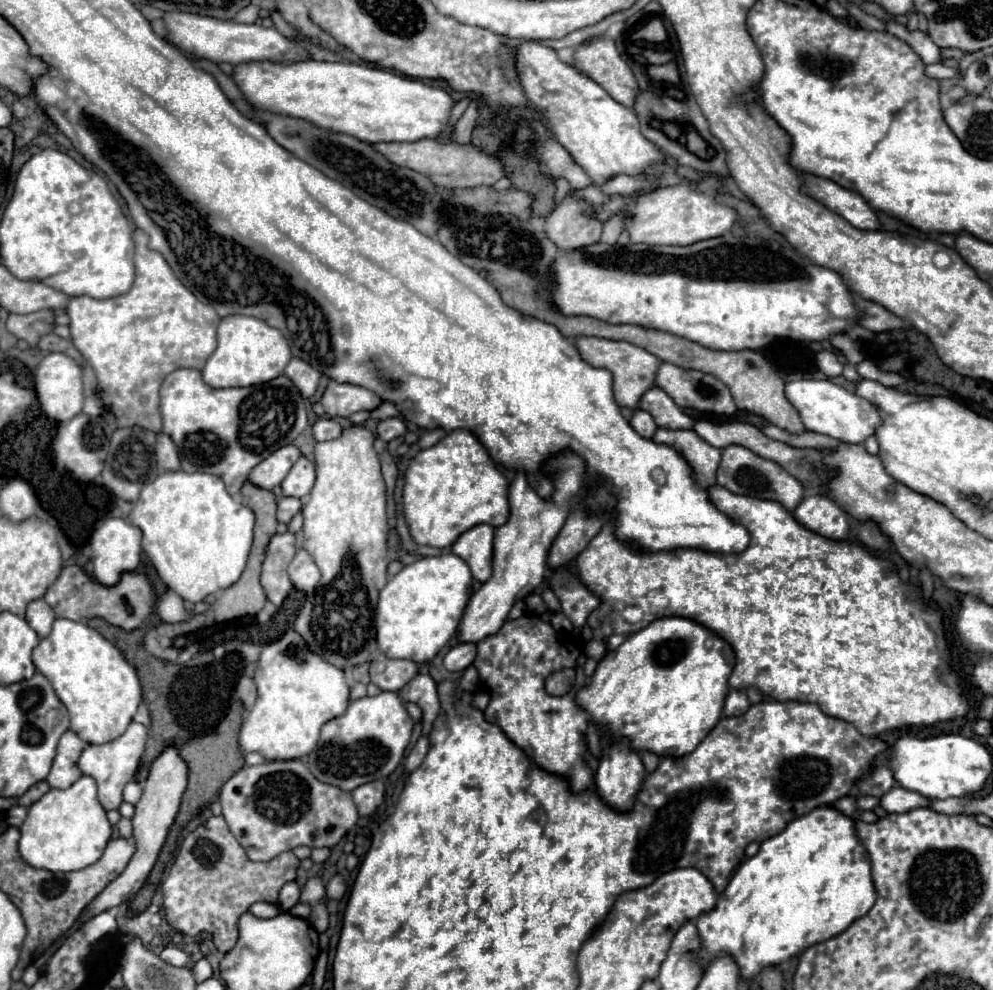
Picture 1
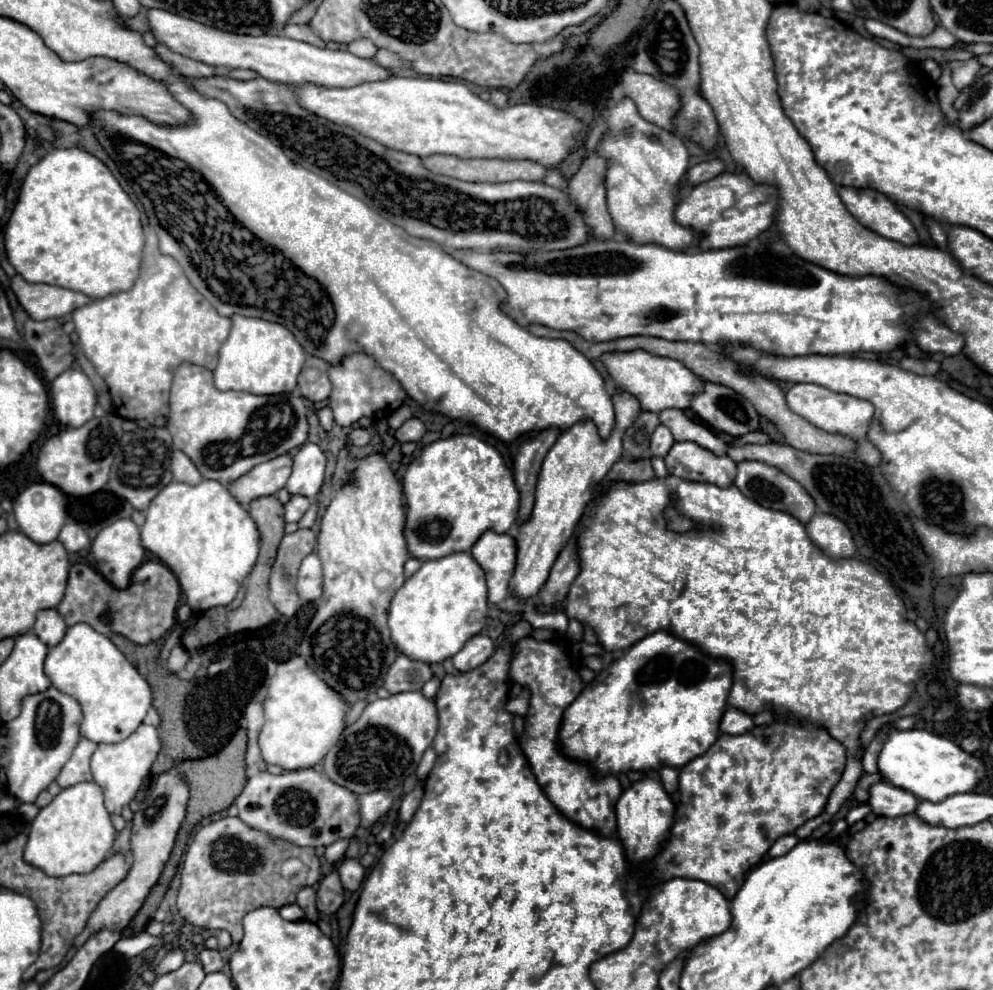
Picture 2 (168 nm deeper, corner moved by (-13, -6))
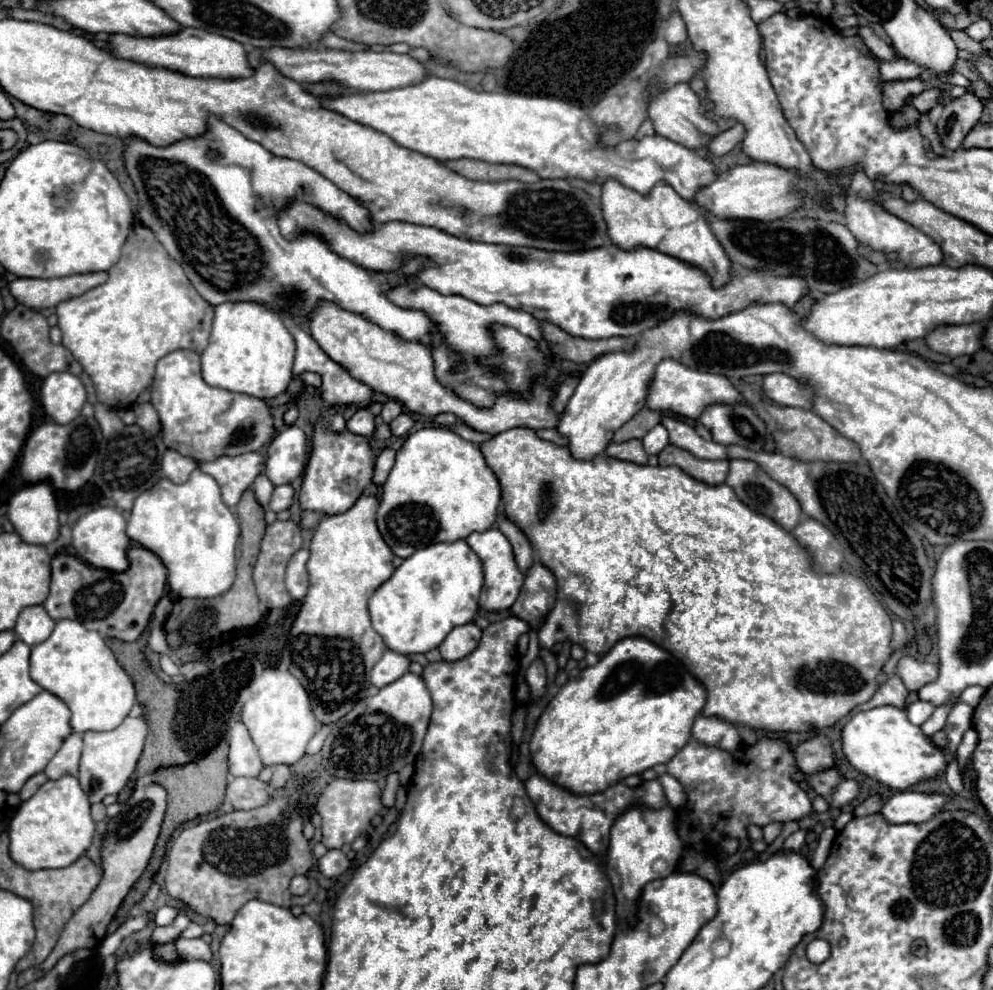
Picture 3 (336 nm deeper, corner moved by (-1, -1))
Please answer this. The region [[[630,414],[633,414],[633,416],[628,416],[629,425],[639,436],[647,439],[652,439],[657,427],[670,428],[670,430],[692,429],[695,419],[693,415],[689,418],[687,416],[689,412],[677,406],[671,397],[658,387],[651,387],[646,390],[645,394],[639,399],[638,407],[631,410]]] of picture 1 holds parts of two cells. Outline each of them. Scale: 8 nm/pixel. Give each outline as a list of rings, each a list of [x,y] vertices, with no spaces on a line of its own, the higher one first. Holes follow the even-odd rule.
[[[651,387],[639,399],[638,409],[649,412],[653,421],[660,428],[670,430],[692,429],[695,416],[687,416],[689,412],[677,406],[664,390]]]
[[[638,408],[631,410],[630,414],[633,414],[633,416],[629,415],[628,421],[629,425],[633,427],[633,430],[643,438],[652,439],[658,426],[657,423],[653,421],[651,414]]]

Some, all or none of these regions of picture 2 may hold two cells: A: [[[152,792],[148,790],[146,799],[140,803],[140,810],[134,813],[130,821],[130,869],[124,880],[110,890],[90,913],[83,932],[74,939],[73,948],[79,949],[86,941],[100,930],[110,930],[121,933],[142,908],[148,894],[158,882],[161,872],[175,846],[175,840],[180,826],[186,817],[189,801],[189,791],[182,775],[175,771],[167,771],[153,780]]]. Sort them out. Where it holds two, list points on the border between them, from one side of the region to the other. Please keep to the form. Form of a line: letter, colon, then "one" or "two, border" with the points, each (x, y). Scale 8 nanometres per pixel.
A: one

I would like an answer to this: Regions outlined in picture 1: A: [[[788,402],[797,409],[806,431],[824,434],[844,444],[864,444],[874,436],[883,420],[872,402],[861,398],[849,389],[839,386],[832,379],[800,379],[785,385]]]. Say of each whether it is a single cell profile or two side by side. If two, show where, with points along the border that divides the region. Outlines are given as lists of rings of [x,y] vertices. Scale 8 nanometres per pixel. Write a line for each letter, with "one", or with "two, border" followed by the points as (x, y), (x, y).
A: one

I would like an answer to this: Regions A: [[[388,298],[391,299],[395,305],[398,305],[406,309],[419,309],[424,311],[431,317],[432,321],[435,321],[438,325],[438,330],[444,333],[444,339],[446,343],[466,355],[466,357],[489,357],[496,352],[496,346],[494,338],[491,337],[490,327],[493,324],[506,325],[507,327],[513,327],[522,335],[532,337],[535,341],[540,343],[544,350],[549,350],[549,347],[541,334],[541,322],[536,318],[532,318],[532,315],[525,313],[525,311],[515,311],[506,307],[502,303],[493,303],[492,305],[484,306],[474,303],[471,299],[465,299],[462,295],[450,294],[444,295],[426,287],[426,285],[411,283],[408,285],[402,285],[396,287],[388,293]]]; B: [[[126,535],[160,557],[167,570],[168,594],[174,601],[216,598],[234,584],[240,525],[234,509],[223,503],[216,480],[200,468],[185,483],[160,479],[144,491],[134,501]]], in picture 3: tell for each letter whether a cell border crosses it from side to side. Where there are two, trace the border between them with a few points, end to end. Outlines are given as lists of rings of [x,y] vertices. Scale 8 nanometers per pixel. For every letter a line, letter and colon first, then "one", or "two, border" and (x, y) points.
A: one
B: one

